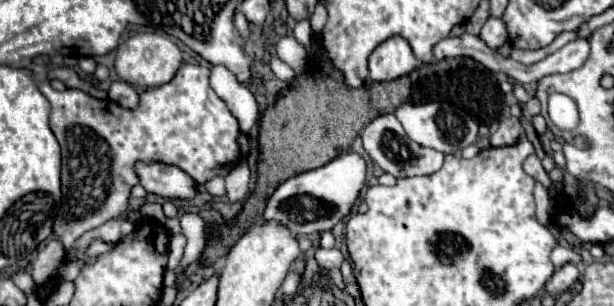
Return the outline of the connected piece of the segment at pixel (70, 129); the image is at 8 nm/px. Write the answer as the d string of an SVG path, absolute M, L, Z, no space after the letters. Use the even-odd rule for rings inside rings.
M183 64L171 82L145 90L135 110L121 108L111 100L97 100L83 90L57 92L51 88L51 84L39 84L39 90L51 104L49 126L61 144L61 156L63 156L63 166L61 166L63 200L53 222L53 236L61 240L67 254L65 260L69 260L73 244L85 232L89 232L91 228L99 228L111 218L127 214L131 188L139 184L139 176L135 172L137 162L145 164L161 162L177 166L183 172L187 172L197 182L199 188L205 188L205 182L209 182L211 178L227 176L241 158L239 122L229 112L225 102L209 86L209 68L205 66Z

